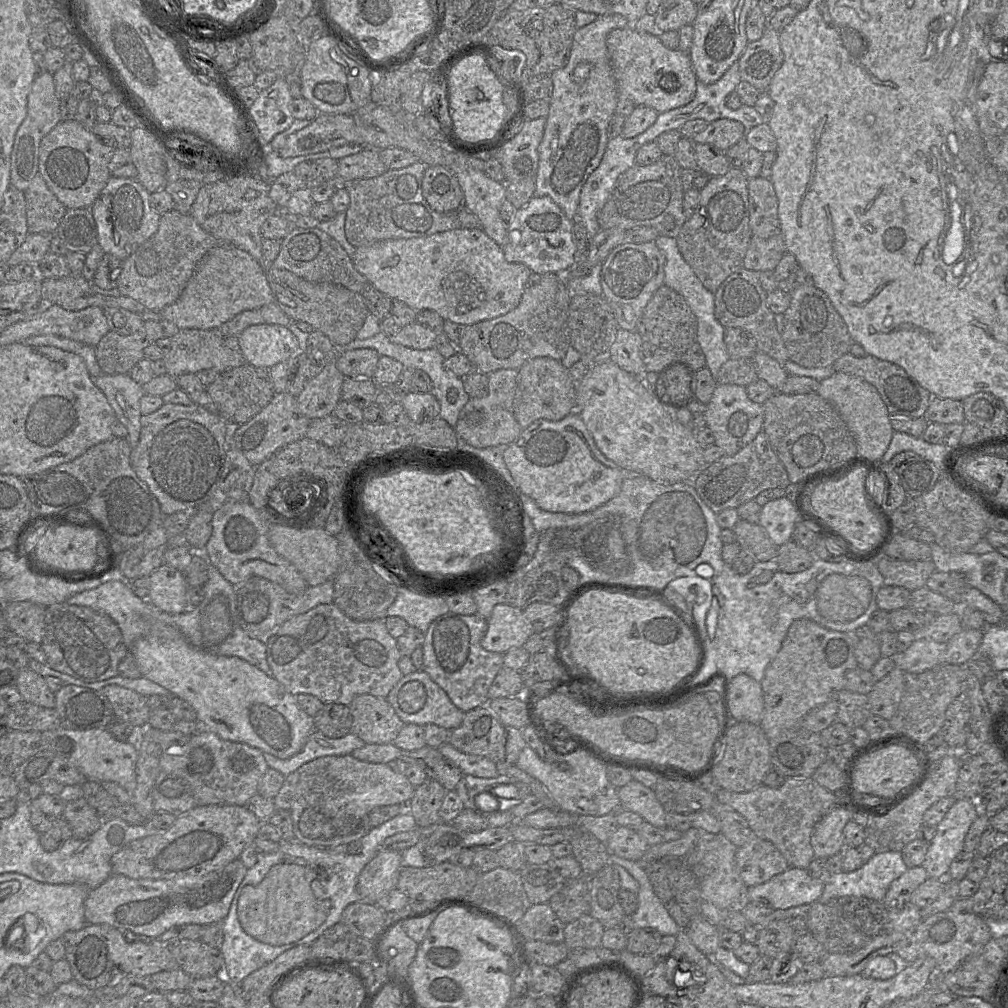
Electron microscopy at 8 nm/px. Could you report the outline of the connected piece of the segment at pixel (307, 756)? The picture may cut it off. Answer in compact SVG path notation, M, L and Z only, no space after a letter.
M313 730L303 748L292 757L280 759L265 752L263 756L268 767L277 770L286 777L311 760L324 756L349 755L364 745L364 741L352 732L342 738L332 739Z

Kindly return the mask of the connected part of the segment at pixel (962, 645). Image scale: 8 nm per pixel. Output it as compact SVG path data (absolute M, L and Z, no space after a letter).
M961 630L945 644L944 663L966 665L976 655L983 639L983 630Z

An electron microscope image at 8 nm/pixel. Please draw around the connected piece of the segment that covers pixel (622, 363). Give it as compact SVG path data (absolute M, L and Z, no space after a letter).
M618 329L614 342L609 348L609 359L621 369L641 377L646 368L641 354L643 339L637 331Z

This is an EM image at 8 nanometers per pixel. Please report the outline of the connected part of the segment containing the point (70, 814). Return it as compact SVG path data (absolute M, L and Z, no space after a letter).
M84 797L68 802L61 816L70 825L73 838L84 839L94 834L103 820Z

